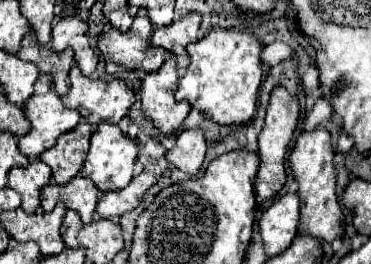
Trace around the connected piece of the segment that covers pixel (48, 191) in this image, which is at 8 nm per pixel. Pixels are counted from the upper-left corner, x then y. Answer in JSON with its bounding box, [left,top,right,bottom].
[41,175,101,223]

